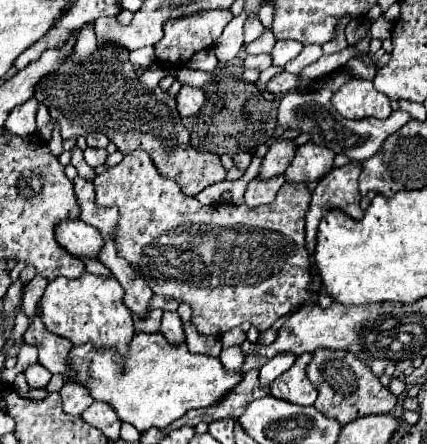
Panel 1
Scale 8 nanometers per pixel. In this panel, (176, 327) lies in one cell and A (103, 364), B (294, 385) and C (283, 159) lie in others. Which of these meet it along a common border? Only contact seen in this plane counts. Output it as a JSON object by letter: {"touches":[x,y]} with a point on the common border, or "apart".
{"A":{"touches":[168,341]},"B":"apart","C":"apart"}

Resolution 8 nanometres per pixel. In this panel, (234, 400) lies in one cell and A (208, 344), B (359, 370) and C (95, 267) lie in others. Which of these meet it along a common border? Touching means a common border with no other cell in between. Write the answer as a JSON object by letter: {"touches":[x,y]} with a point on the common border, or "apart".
{"A":"apart","B":"apart","C":"apart"}

